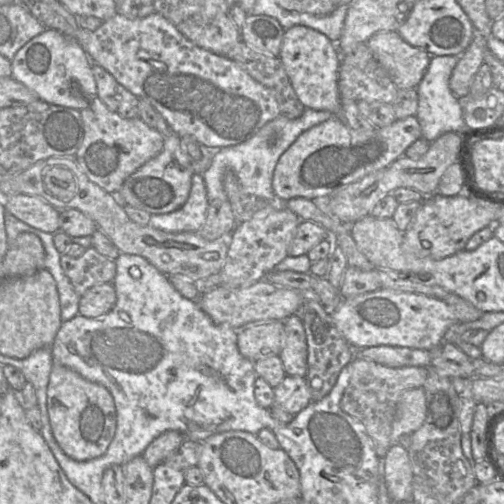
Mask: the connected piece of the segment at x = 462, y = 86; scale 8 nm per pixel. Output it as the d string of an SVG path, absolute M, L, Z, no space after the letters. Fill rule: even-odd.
M474 29L473 40L459 57L449 79L449 88L458 99L461 100L469 96L474 76L484 63L486 48L487 39Z

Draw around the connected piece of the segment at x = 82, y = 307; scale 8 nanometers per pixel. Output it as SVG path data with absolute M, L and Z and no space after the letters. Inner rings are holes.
M113 283L98 284L88 289L79 299L79 315L98 318L106 315L116 303Z

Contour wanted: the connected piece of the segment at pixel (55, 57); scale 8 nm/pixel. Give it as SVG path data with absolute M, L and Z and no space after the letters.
M45 29L17 51L11 60L11 77L32 90L44 102L81 111L97 97L92 64L75 39L57 30Z

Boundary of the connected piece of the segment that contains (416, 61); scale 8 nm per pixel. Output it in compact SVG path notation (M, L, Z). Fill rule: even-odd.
M397 31L376 33L368 39L367 45L396 88L401 90L417 87L432 57L407 43Z

